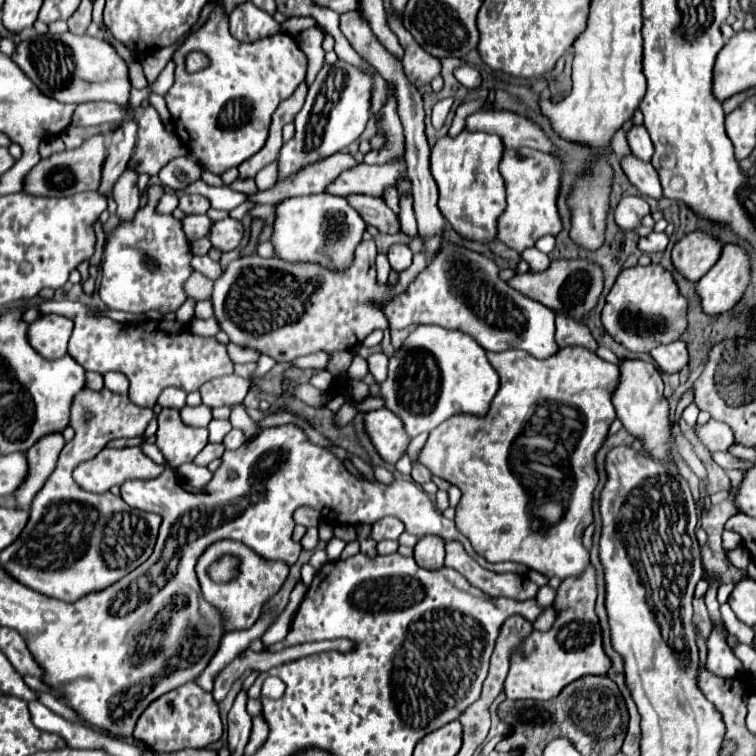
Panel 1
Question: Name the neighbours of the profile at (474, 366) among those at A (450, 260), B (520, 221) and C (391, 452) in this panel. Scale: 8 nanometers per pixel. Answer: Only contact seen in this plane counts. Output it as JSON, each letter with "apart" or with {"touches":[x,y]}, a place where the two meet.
{"A":{"touches":[454,329]},"B":"apart","C":{"touches":[399,419]}}

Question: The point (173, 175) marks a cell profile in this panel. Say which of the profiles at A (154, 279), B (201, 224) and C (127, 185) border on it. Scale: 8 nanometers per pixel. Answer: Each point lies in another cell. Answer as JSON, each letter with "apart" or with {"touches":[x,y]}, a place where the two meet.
{"A":{"touches":[161,184]},"B":"apart","C":"apart"}

